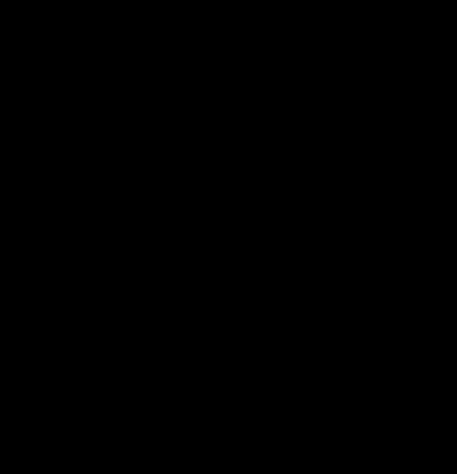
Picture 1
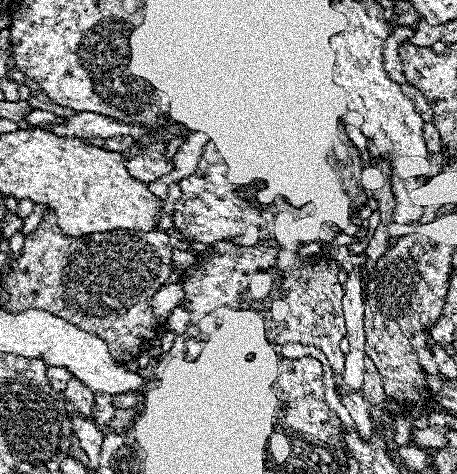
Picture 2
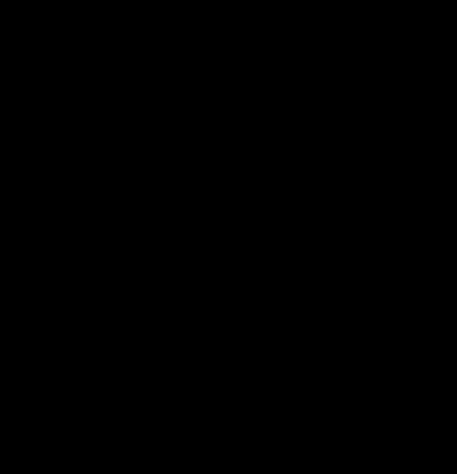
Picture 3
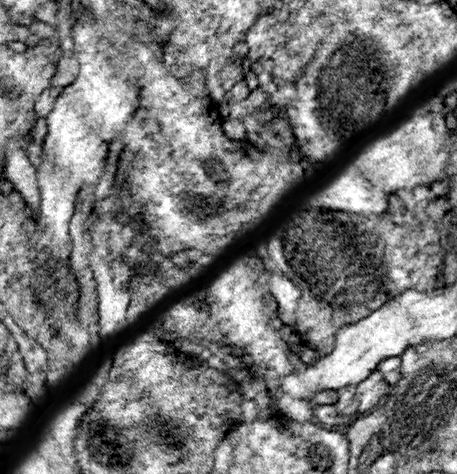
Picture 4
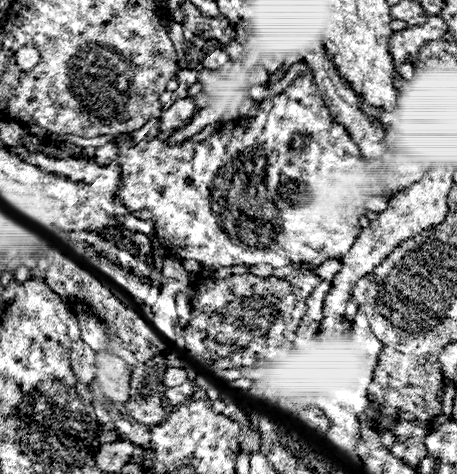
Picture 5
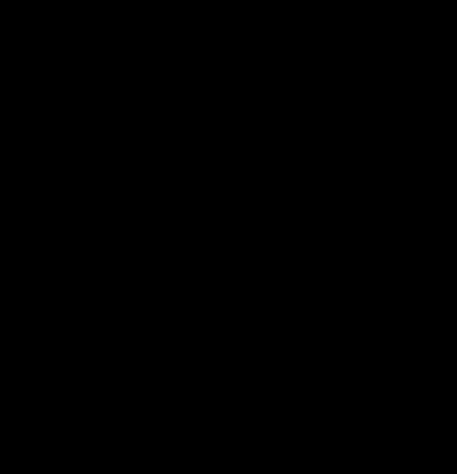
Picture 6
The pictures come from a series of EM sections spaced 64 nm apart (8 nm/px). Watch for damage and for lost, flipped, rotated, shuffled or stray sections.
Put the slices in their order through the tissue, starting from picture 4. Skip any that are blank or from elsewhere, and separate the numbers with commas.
4, 2, 5

